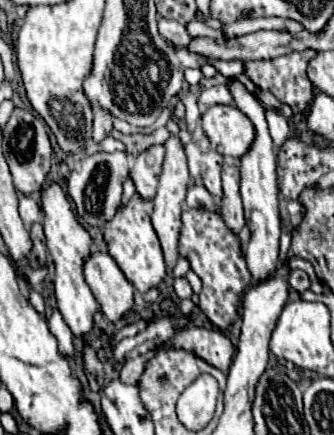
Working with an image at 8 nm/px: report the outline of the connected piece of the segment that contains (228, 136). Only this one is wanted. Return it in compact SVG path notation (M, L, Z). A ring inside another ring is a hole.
M212 106L202 114L202 128L212 148L222 156L240 160L254 144L256 130L246 114L236 106Z

